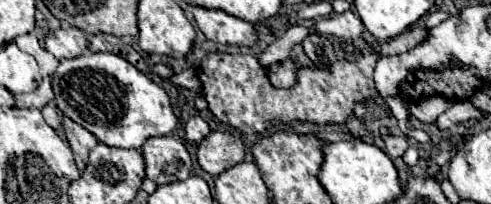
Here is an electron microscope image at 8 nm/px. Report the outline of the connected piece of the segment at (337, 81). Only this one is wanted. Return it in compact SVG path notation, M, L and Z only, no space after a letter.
M412 27L396 39L382 43L378 53L364 53L356 61L336 61L326 69L298 69L298 83L290 89L272 87L266 77L266 69L258 63L258 57L250 53L208 53L198 67L198 77L202 81L204 99L208 101L214 117L242 133L260 133L262 121L310 121L322 125L344 123L352 115L354 103L376 93L372 81L376 61L384 55L404 53L424 37L424 27Z

